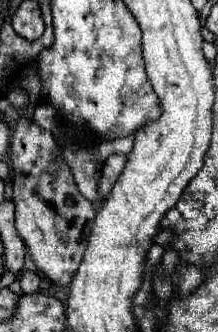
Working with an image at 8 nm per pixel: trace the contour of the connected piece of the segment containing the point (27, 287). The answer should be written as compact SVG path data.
M26 272L26 274L22 274L22 278L20 278L18 282L20 282L20 286L22 286L22 290L24 290L26 294L33 294L39 290L40 280L36 272Z

